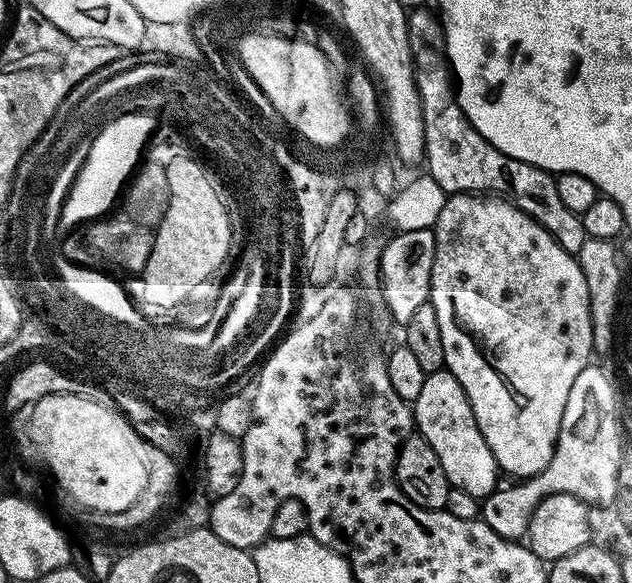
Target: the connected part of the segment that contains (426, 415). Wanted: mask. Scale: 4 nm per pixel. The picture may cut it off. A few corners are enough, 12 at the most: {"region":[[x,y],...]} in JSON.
{"region":[[428,374],[411,408],[450,486],[478,499],[497,460],[459,379]]}

